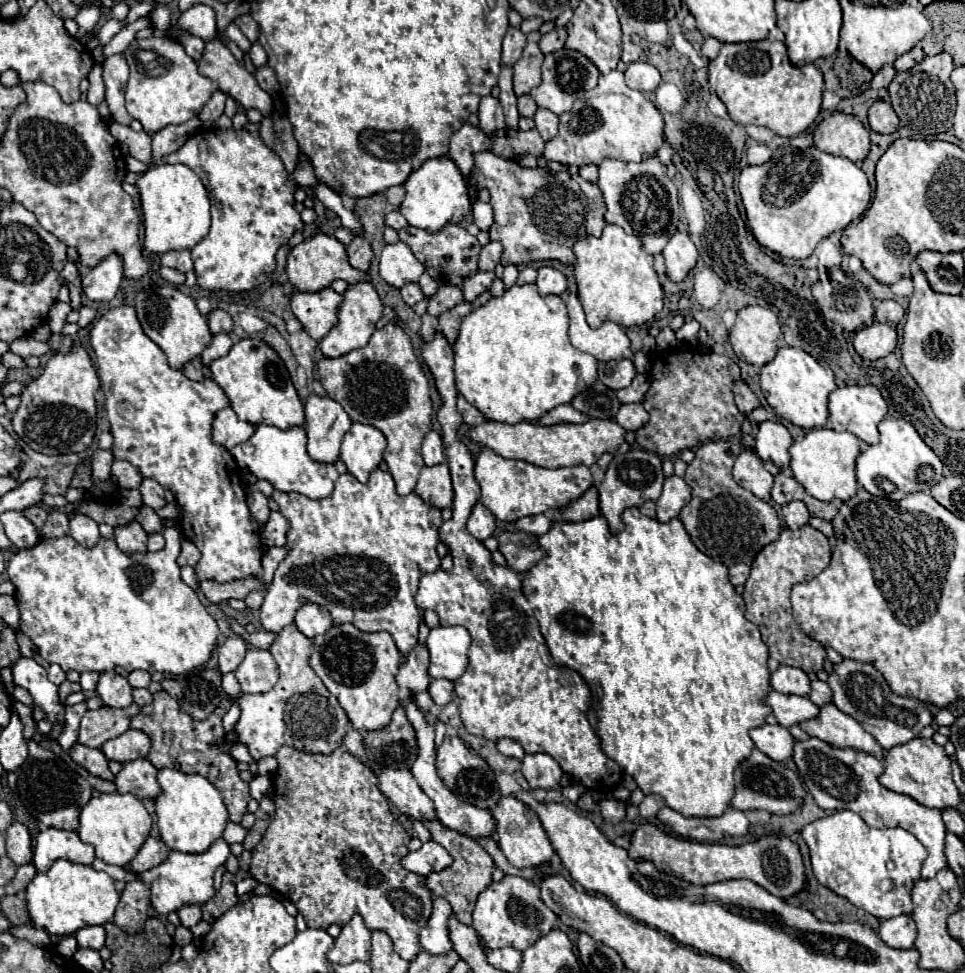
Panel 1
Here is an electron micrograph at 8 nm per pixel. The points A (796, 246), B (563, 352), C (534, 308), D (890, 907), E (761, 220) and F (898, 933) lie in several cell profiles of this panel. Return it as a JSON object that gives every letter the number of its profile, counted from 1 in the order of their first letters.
{"A":1,"B":2,"C":2,"D":3,"E":1,"F":4}

